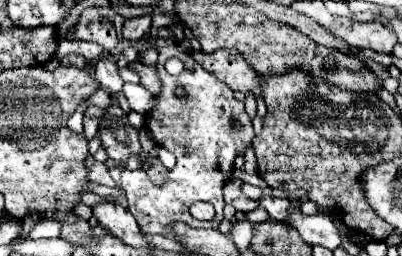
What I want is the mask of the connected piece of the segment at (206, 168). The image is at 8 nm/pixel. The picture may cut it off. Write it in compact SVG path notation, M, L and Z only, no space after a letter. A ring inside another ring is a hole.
M161 45L157 47L157 75L161 79L161 93L153 109L145 115L145 123L151 131L153 141L163 145L176 156L176 164L163 185L157 187L148 179L147 172L142 169L124 169L121 173L122 189L126 192L128 210L137 219L143 233L151 235L169 235L169 225L173 221L183 221L189 227L205 227L215 229L223 219L223 185L231 179L233 163L237 155L245 155L253 139L253 125L245 111L243 101L235 99L233 91L217 81L211 73L207 73L201 65L197 65L185 51L177 45ZM169 57L177 57L183 61L181 75L173 77L165 71L165 61ZM175 85L183 85L187 89L187 101L179 99L173 89ZM227 117L237 117L243 125L241 131L231 131L227 127ZM187 129L193 129L187 133ZM197 201L207 201L215 207L215 217L211 221L197 221L191 217L189 207Z

